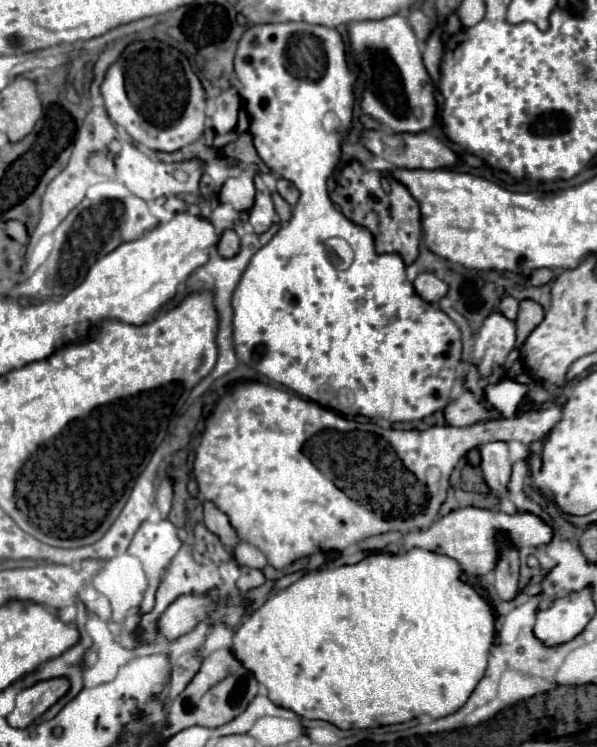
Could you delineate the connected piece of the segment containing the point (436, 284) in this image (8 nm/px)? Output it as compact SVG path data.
M432 272L418 274L418 278L414 280L414 288L416 288L416 294L428 302L438 302L448 292L448 284L436 278Z

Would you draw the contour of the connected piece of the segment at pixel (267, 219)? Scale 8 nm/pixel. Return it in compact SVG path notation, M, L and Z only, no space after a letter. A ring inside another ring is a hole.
M254 180L254 184L256 184L256 200L250 210L248 222L254 226L254 232L266 232L276 220L276 212L266 184L262 180Z

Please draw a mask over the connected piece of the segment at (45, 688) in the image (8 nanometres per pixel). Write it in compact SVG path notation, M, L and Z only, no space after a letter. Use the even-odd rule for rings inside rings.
M66 676L40 680L24 688L16 696L16 708L6 716L8 724L12 728L28 728L50 706L54 706L68 690L70 690L70 680Z

